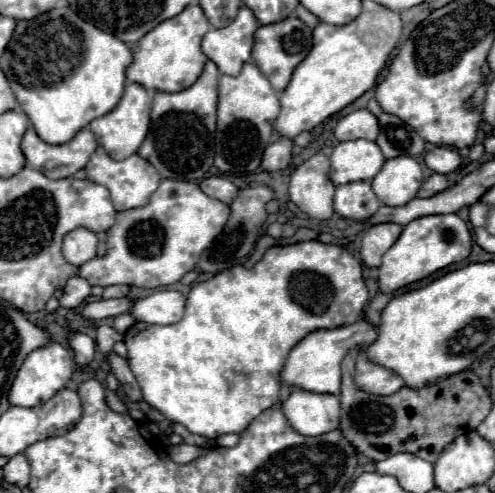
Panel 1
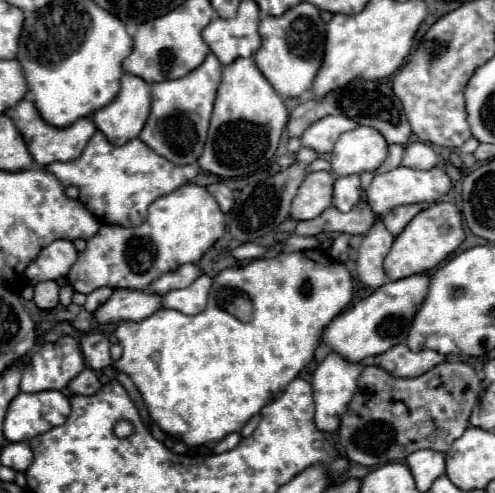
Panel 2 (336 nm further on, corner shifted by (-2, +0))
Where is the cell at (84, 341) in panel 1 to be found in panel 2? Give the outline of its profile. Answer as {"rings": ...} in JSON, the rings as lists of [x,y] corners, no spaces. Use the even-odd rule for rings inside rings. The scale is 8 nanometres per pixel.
{"rings":[[[86,366],[86,368],[68,384],[68,390],[70,390],[72,394],[86,394],[86,396],[96,394],[100,388],[102,388],[102,384],[100,384],[96,372],[94,372],[90,366]]]}

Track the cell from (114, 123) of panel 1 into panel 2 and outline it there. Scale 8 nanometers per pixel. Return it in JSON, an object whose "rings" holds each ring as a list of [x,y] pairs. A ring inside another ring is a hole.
{"rings":[[[124,74],[120,80],[118,96],[98,110],[92,120],[100,132],[106,134],[114,146],[138,138],[150,114],[150,84],[134,74]]]}

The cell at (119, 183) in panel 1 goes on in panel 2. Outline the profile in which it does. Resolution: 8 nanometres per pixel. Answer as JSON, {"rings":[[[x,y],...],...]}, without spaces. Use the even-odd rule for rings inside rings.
{"rings":[[[96,132],[94,138],[90,138],[86,150],[82,152],[82,156],[78,160],[54,162],[54,166],[46,166],[46,168],[64,186],[78,186],[78,190],[80,190],[78,198],[86,204],[88,210],[92,210],[92,214],[96,218],[100,218],[102,222],[120,224],[120,226],[138,226],[138,224],[142,224],[148,218],[148,206],[156,198],[160,198],[162,194],[170,194],[170,190],[176,190],[178,186],[190,182],[200,172],[198,166],[170,166],[170,162],[166,162],[164,158],[158,158],[158,154],[154,154],[138,138],[126,142],[126,146],[112,146],[102,132]]]}

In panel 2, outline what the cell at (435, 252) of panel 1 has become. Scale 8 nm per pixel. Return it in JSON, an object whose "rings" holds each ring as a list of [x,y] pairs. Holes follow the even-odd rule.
{"rings":[[[434,202],[426,210],[416,214],[406,226],[406,230],[402,230],[402,234],[396,236],[388,256],[384,258],[384,272],[392,282],[428,272],[436,268],[440,262],[444,262],[450,254],[454,254],[462,242],[464,230],[460,210],[450,202]]]}

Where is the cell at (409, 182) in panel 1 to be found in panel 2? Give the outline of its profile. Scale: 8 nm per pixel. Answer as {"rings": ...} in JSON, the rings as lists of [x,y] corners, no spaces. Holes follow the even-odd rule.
{"rings":[[[398,166],[390,172],[378,174],[374,176],[372,184],[366,190],[368,202],[372,206],[372,210],[380,216],[384,216],[386,212],[390,212],[394,206],[402,206],[402,204],[414,204],[414,202],[436,202],[440,196],[444,196],[450,190],[450,178],[444,170],[440,168],[432,168],[432,170],[414,170],[414,168],[406,168],[406,166]]]}

